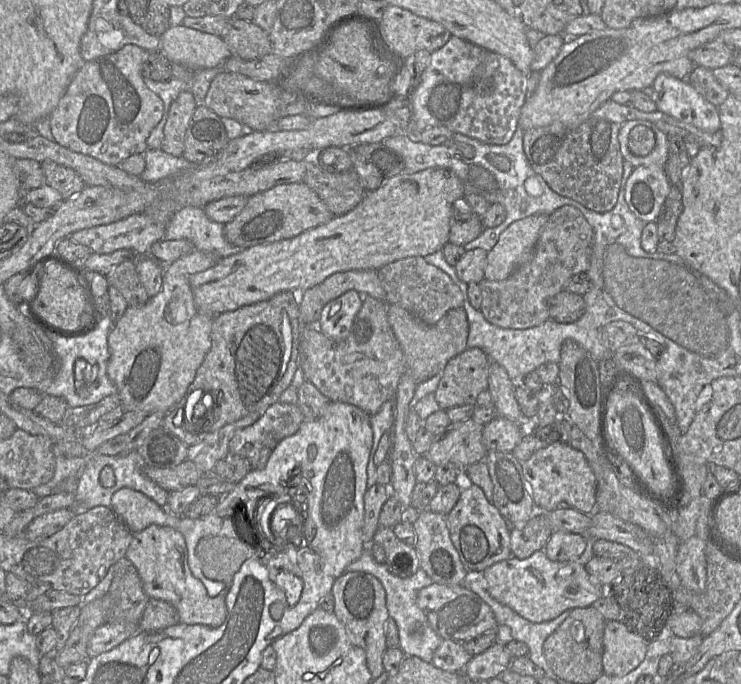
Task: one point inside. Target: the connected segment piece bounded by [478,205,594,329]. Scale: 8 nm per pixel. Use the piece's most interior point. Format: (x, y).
(563, 249)

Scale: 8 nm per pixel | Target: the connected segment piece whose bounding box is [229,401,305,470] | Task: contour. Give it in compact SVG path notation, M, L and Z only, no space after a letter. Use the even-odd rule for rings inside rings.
M278 401L271 405L255 423L235 431L229 442L229 451L248 459L253 470L264 469L277 445L285 438L294 435L304 421L304 415L298 405Z

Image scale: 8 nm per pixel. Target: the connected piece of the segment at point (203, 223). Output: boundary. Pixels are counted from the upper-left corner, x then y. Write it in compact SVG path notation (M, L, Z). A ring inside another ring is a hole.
M185 207L175 213L166 226L162 240L188 240L196 250L213 254L219 259L244 251L227 241L225 224L212 221L203 208L197 207Z

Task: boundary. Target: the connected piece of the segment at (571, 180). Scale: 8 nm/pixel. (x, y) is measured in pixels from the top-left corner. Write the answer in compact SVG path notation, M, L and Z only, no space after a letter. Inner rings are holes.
M611 98L596 109L589 118L575 128L566 128L559 122L549 126L532 128L523 133L523 148L531 168L540 175L548 186L557 194L570 198L584 207L597 213L611 211L618 200L623 175L624 158L620 151L619 131L621 126L631 120L645 120L656 125L666 135L678 135L683 139L692 139L700 147L719 146L722 142L722 131L708 133L691 124L679 121L661 111L643 112L614 102Z

